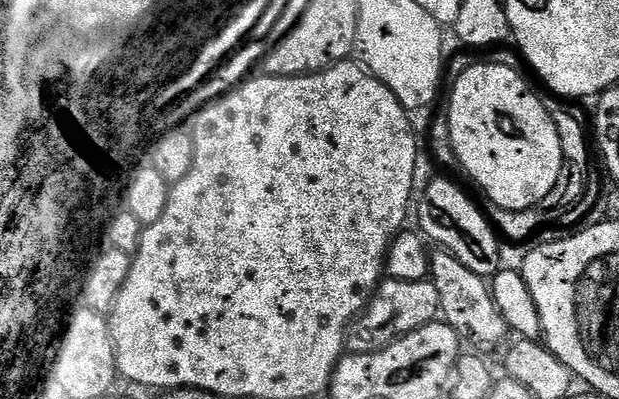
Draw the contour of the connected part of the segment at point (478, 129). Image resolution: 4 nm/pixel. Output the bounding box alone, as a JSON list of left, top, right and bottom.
[450,63,564,211]

